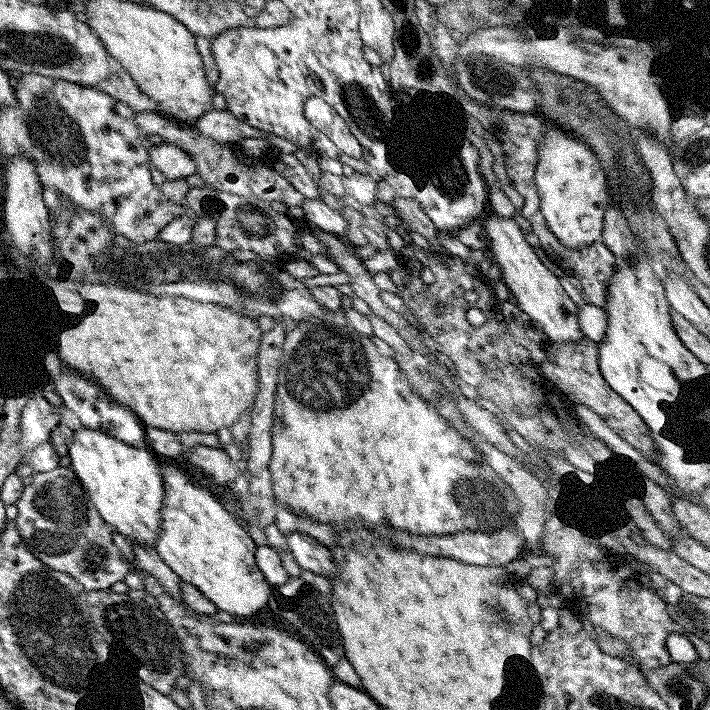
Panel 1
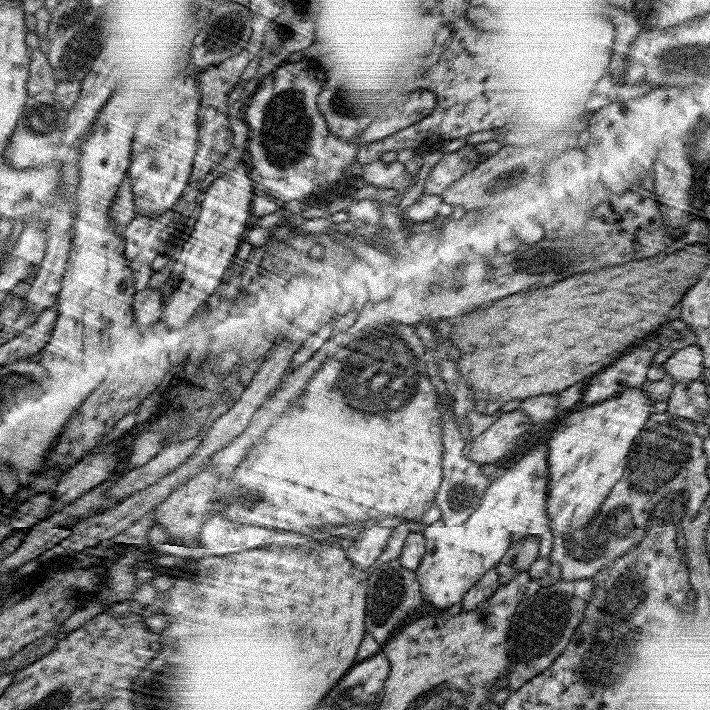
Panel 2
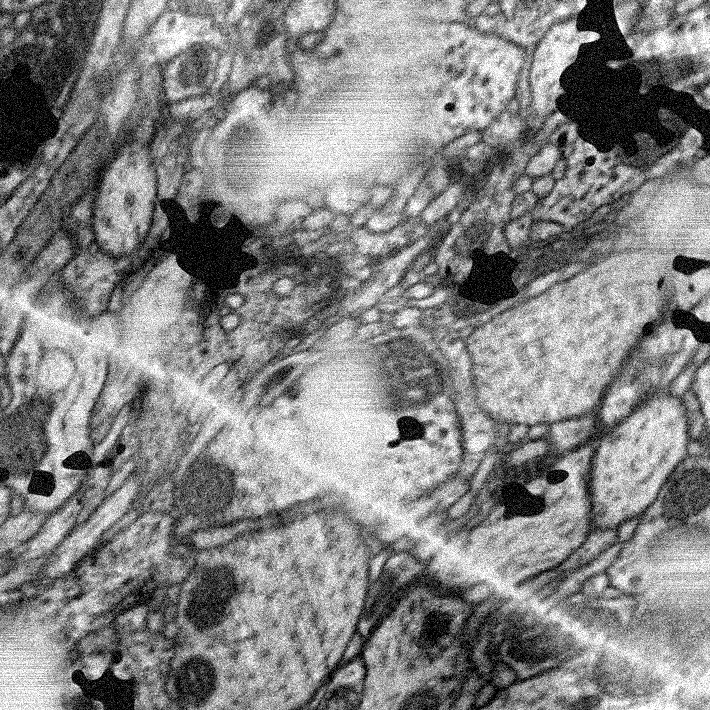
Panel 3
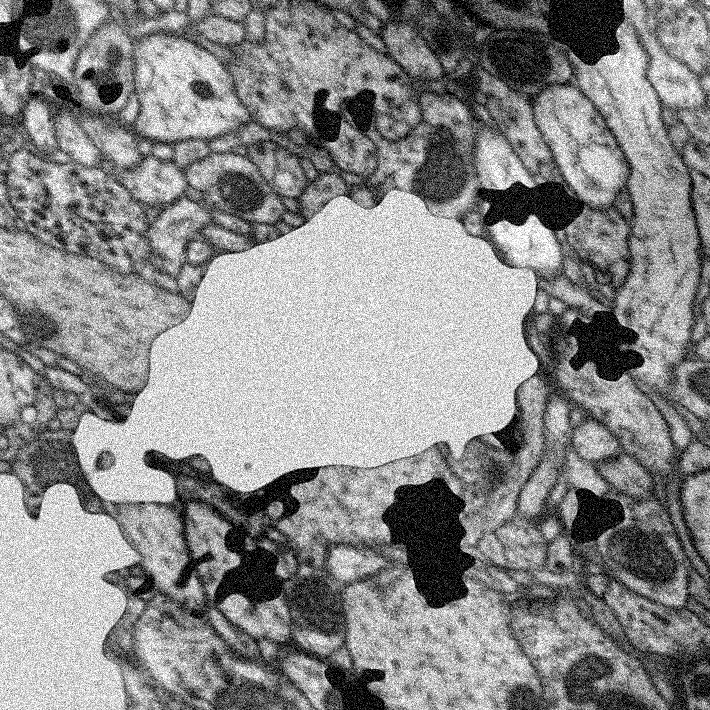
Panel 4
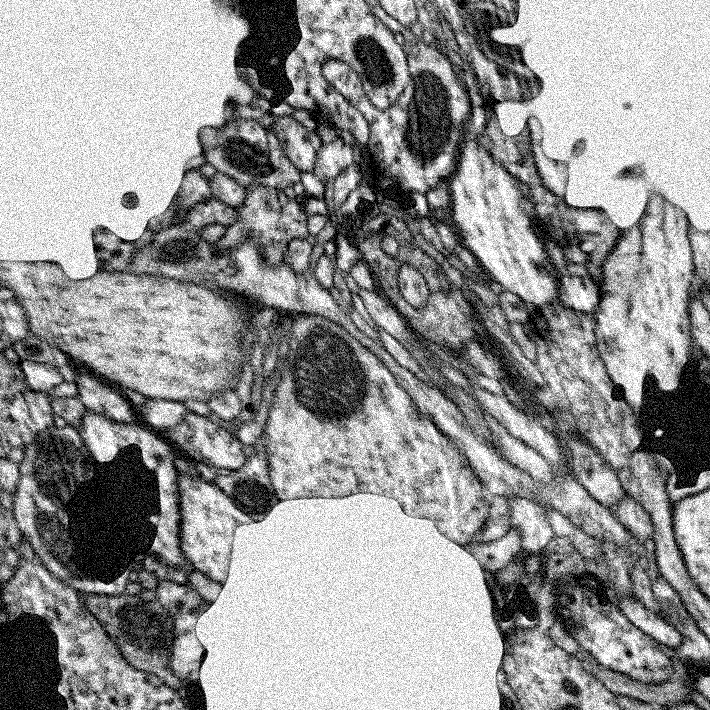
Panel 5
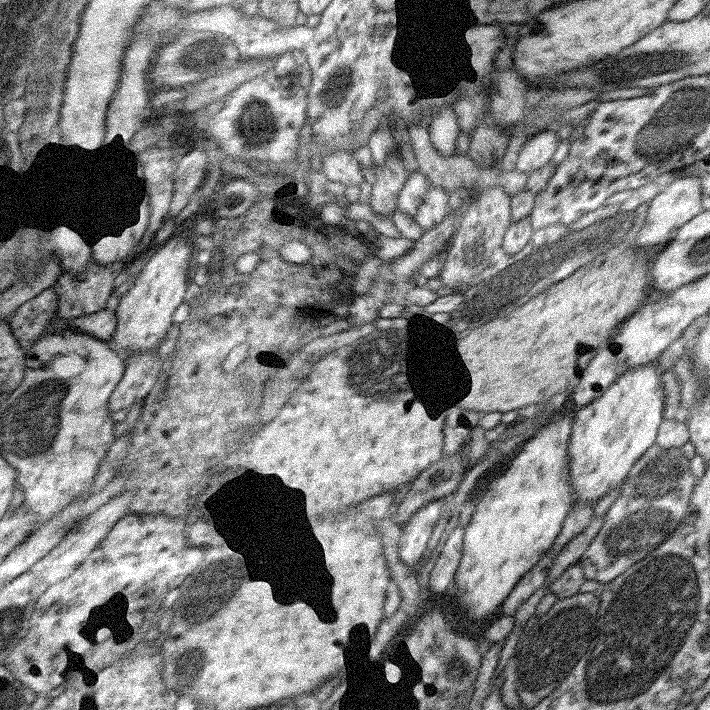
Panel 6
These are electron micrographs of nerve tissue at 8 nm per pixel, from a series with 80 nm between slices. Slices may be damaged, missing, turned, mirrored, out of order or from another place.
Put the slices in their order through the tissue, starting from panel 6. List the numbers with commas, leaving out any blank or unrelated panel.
6, 3, 1, 2, 5, 4

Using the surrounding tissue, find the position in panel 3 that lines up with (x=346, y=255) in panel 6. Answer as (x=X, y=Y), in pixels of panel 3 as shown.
(x=333, y=275)

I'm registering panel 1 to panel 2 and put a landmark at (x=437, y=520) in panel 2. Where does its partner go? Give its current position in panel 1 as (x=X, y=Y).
(x=279, y=536)

